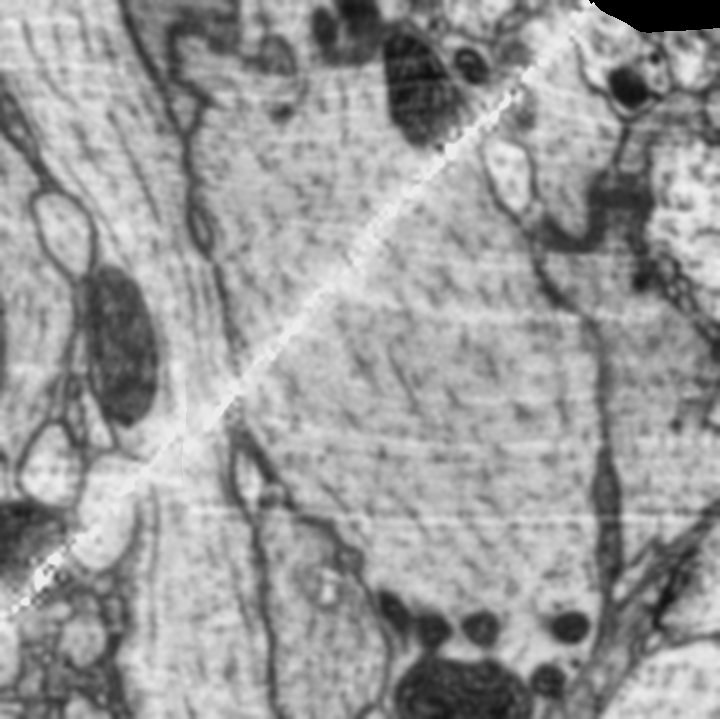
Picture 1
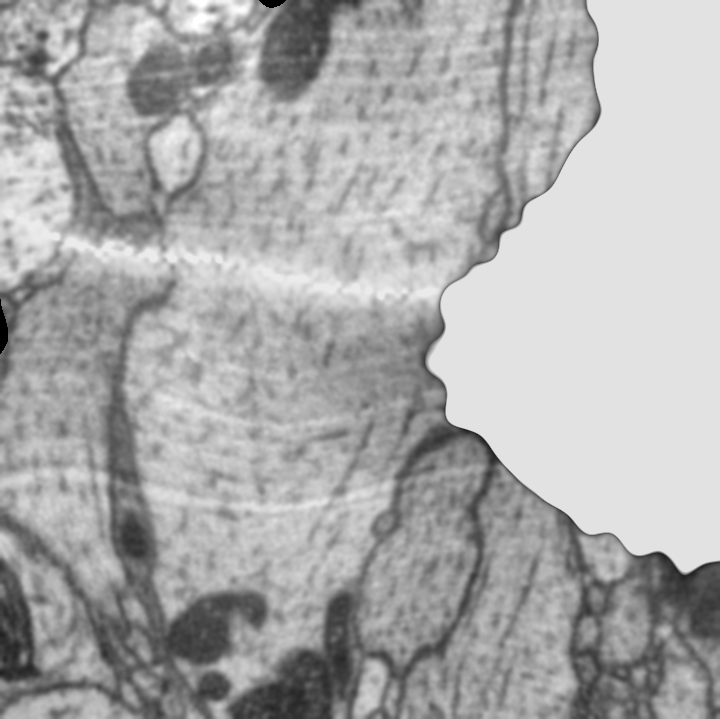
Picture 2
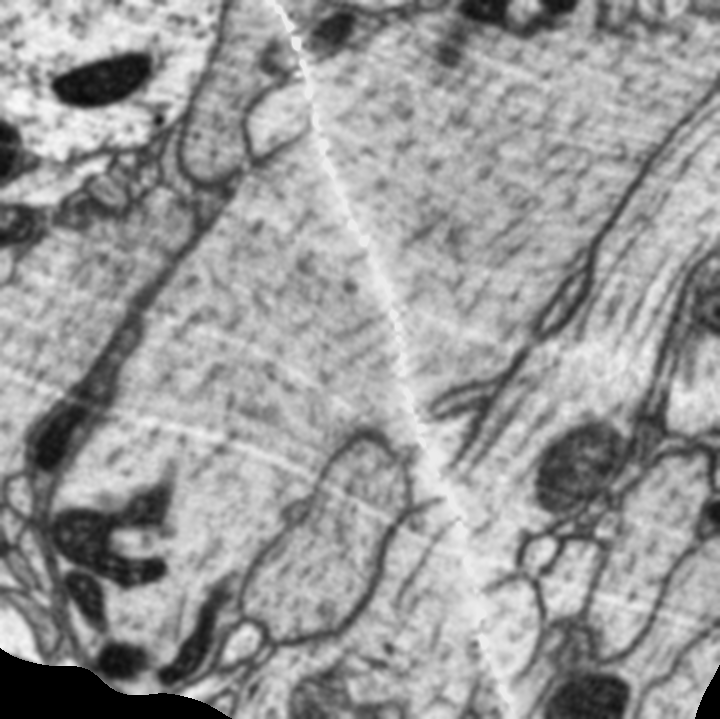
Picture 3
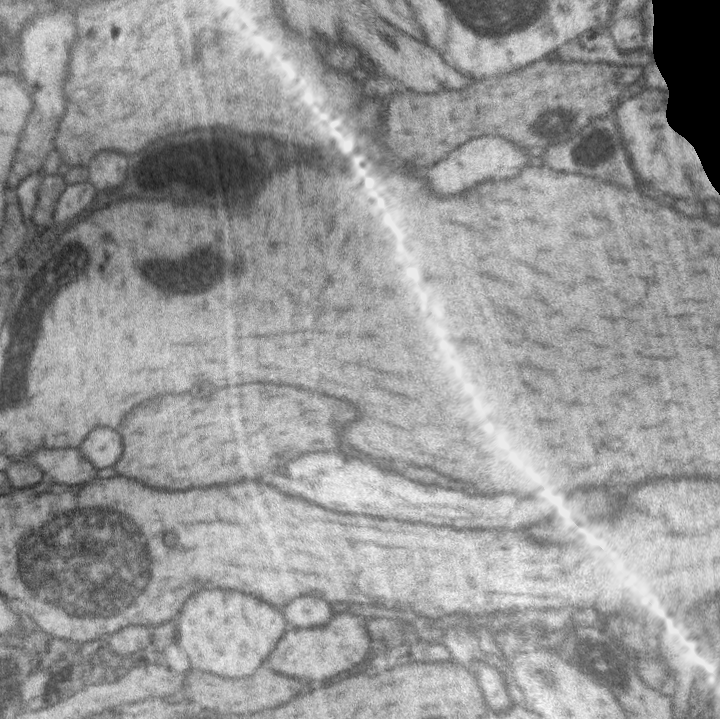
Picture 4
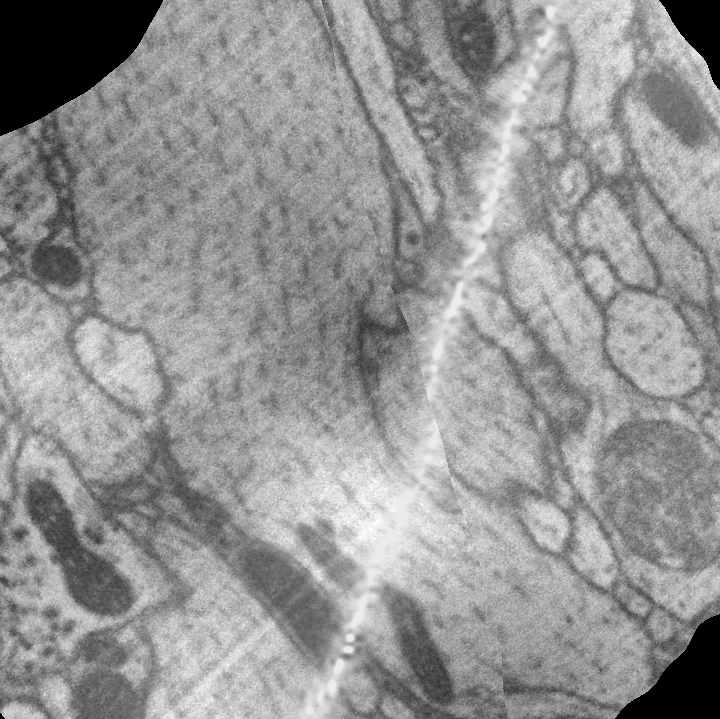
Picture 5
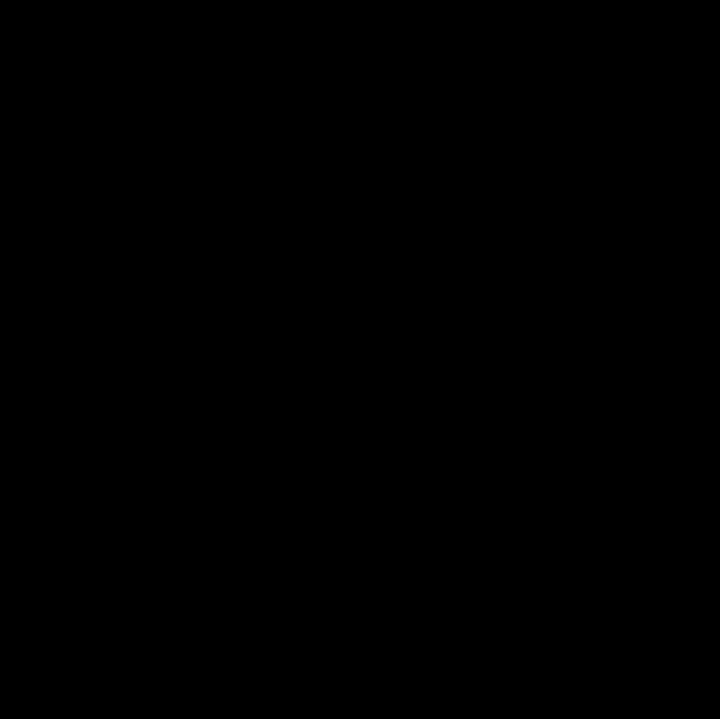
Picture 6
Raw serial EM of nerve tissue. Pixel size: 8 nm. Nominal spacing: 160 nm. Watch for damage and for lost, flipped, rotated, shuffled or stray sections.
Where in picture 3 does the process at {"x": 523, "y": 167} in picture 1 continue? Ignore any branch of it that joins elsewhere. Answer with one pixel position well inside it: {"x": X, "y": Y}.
{"x": 272, "y": 122}

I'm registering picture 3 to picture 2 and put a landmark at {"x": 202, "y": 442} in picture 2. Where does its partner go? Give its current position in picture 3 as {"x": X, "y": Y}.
{"x": 180, "y": 365}

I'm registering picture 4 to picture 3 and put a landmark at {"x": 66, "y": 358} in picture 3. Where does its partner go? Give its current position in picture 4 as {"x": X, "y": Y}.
{"x": 222, "y": 85}

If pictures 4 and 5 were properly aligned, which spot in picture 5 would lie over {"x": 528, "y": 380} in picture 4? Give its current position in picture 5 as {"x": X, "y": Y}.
{"x": 313, "y": 221}

